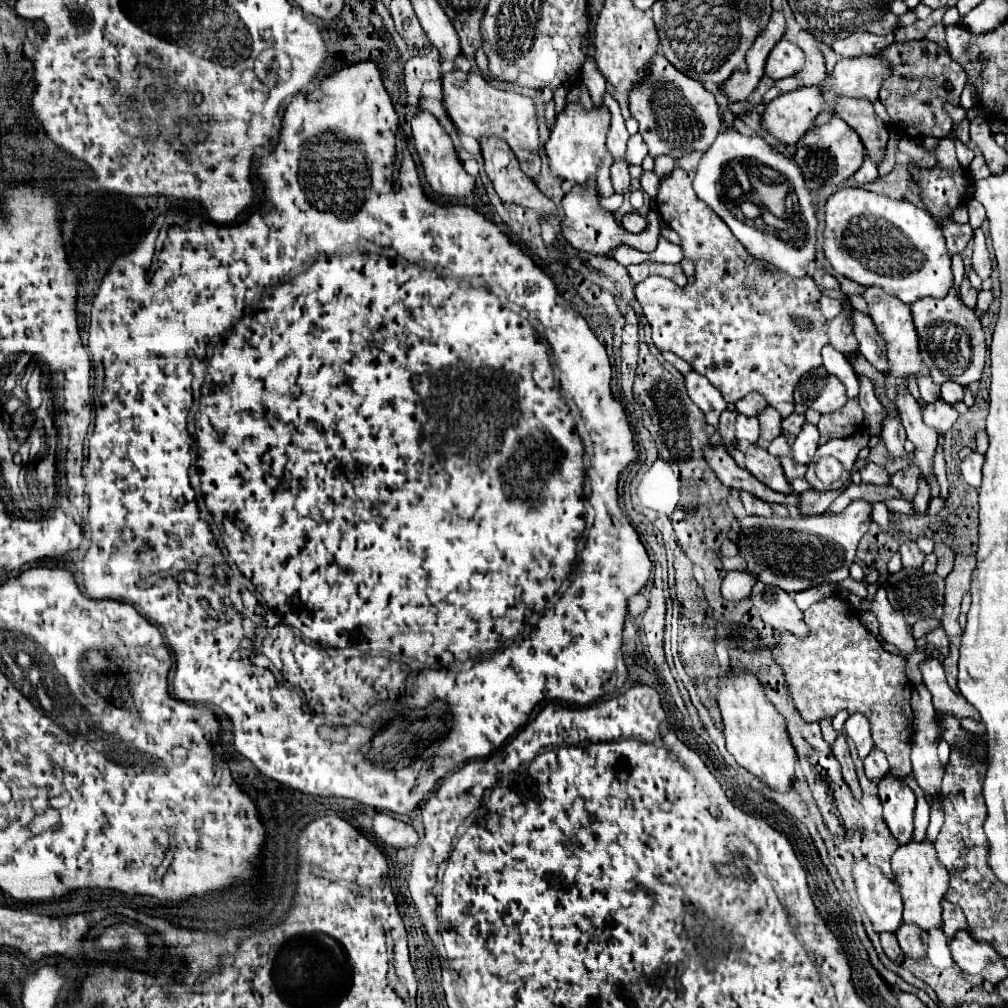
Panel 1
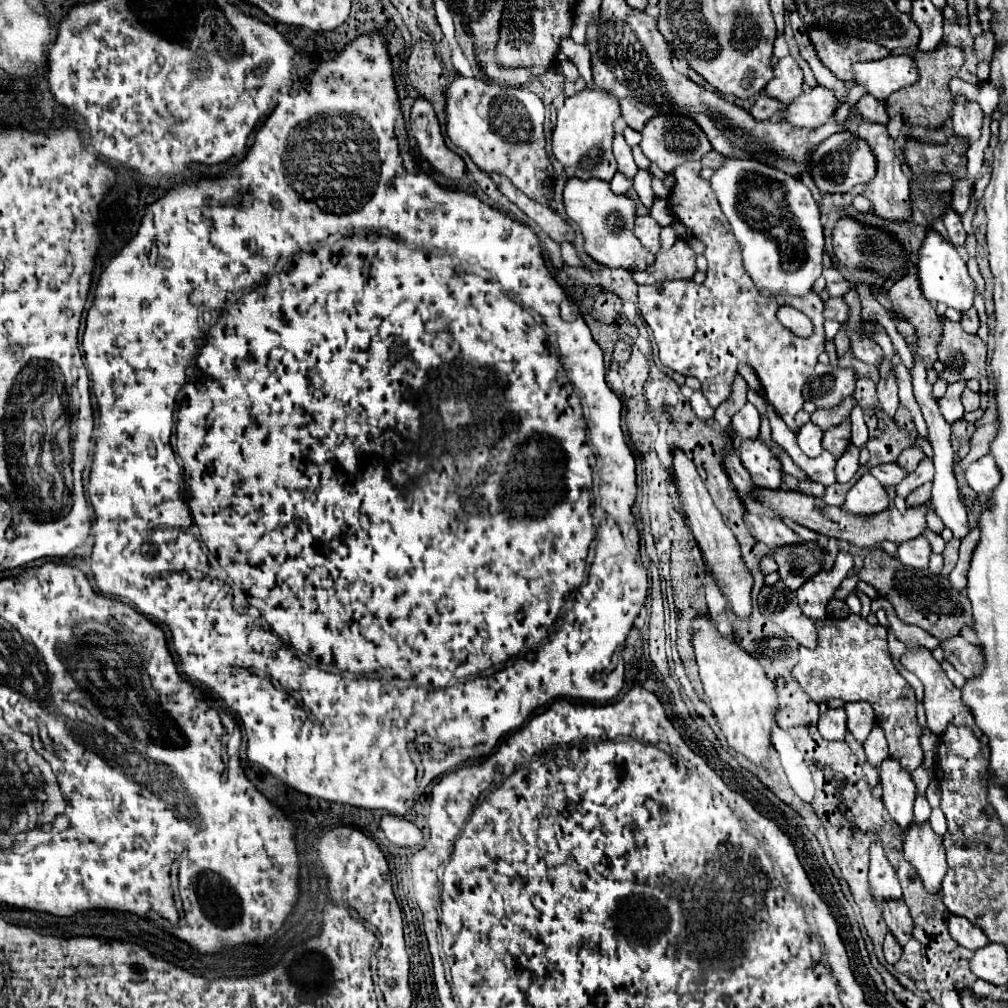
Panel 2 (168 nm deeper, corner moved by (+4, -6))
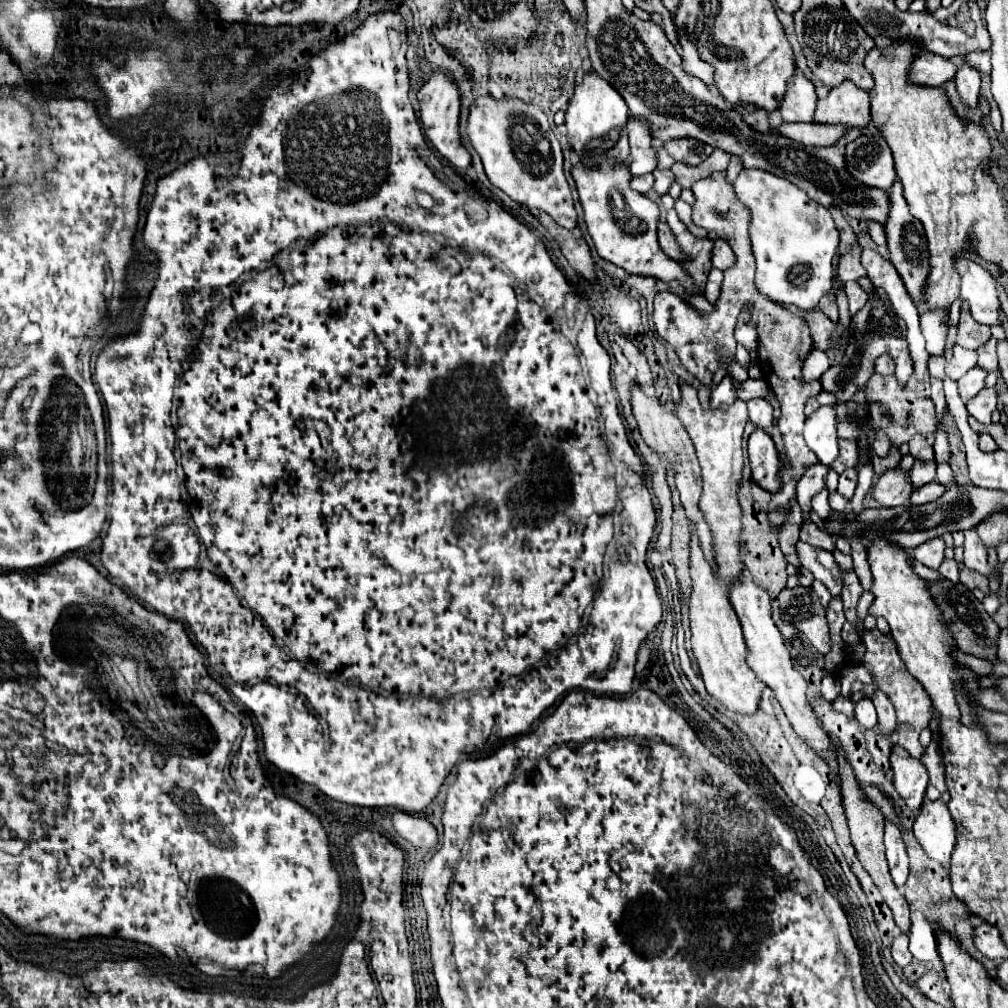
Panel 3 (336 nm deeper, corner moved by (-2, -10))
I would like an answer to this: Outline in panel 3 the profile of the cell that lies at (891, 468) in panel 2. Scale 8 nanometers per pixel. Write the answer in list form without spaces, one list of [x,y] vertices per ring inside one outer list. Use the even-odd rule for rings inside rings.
[[[915,461],[913,469],[911,469],[911,481],[915,487],[921,487],[921,485],[927,485],[935,479],[935,469],[937,469],[937,463],[931,461],[931,463],[923,463],[923,461]]]

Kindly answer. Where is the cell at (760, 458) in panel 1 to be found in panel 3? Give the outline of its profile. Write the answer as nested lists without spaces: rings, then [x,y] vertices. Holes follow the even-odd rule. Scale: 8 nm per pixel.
[[[755,429],[749,437],[749,465],[753,481],[761,489],[779,491],[779,453],[763,429]]]

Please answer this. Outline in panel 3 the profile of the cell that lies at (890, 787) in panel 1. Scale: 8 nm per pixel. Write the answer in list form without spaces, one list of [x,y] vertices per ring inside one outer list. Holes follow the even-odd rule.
[[[895,745],[891,749],[891,767],[895,773],[895,789],[905,799],[907,807],[917,811],[925,799],[925,789],[929,785],[925,765],[919,759],[911,759],[911,755],[903,751],[903,747]]]

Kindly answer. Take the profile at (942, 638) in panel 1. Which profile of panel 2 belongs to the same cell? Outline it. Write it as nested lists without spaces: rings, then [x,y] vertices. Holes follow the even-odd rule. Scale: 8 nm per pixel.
[[[961,635],[953,637],[953,639],[945,639],[941,643],[943,655],[945,659],[963,675],[963,677],[971,677],[977,671],[981,671],[983,665],[983,655],[981,651],[971,645],[969,641],[965,641]]]

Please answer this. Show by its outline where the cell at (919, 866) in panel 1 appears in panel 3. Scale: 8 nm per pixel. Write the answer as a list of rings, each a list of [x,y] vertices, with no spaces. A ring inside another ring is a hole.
[[[941,799],[923,801],[919,815],[915,817],[913,833],[931,859],[939,859],[941,863],[949,861],[955,847],[955,823]]]

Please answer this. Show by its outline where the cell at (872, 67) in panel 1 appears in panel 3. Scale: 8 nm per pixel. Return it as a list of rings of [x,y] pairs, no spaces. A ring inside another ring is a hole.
[[[923,51],[913,61],[909,81],[917,83],[917,85],[939,87],[945,81],[953,81],[955,73],[957,73],[957,67],[949,59],[943,59],[941,55],[931,55],[929,51]]]

